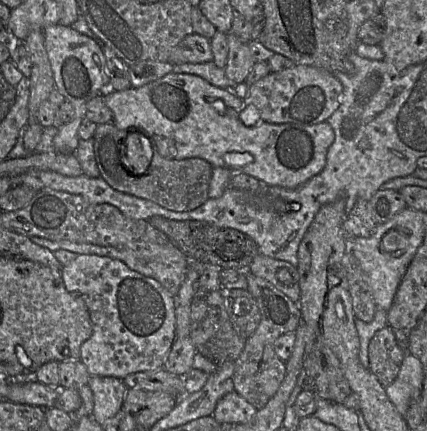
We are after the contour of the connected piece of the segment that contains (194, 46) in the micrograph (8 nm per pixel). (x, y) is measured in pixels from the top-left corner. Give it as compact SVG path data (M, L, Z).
M195 32L184 37L171 52L168 62L175 64L212 62L210 40Z

